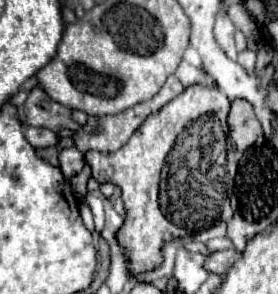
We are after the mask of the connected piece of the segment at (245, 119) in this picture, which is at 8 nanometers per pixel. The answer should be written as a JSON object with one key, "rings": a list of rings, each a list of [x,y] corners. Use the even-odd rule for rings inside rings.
{"rings":[[[243,99],[233,101],[229,117],[227,117],[227,125],[229,125],[229,135],[231,135],[231,141],[233,141],[233,147],[237,151],[245,151],[261,135],[259,121],[255,119],[251,105]]]}

